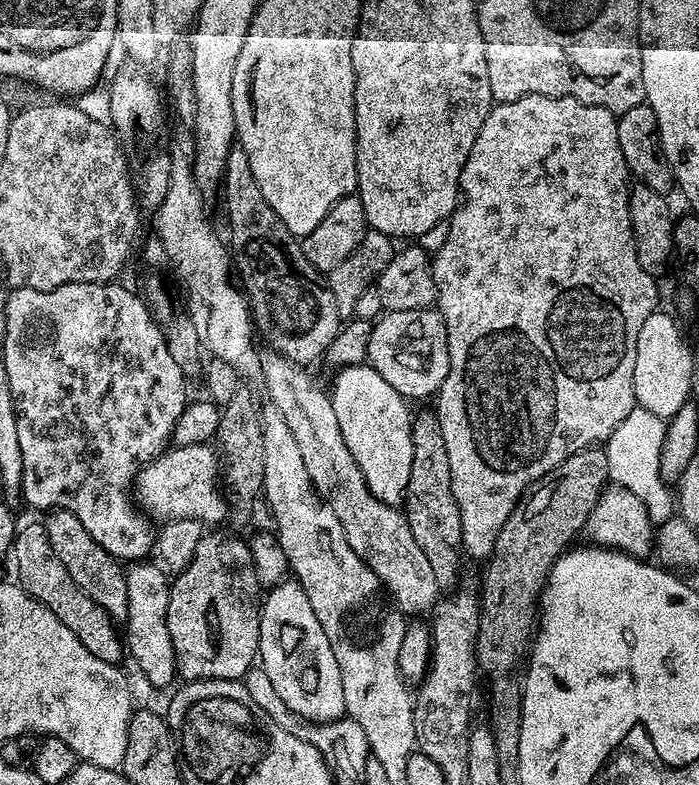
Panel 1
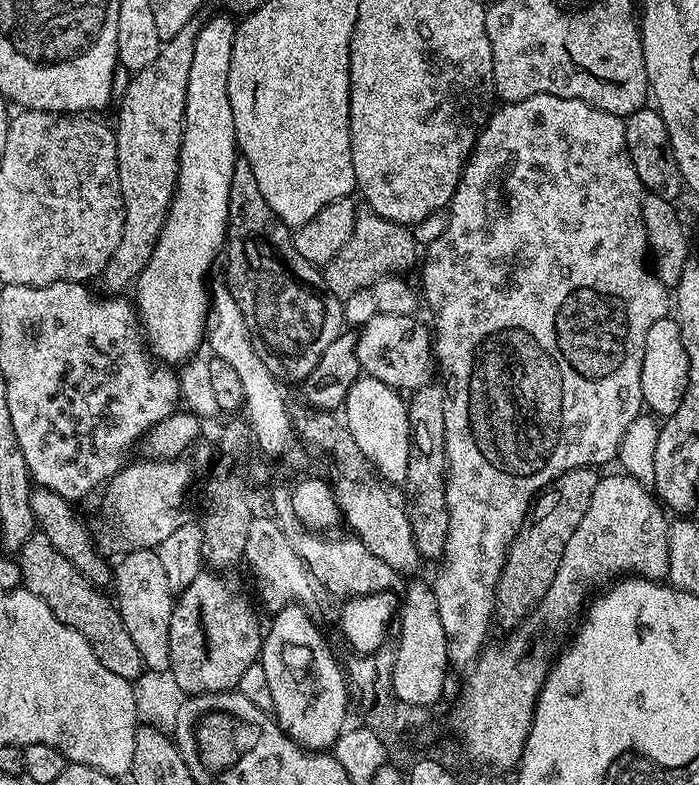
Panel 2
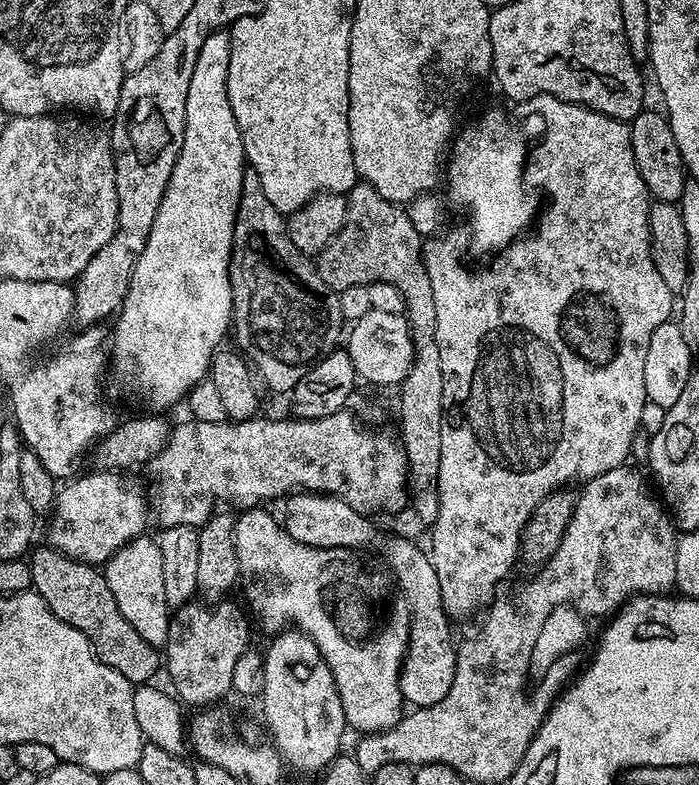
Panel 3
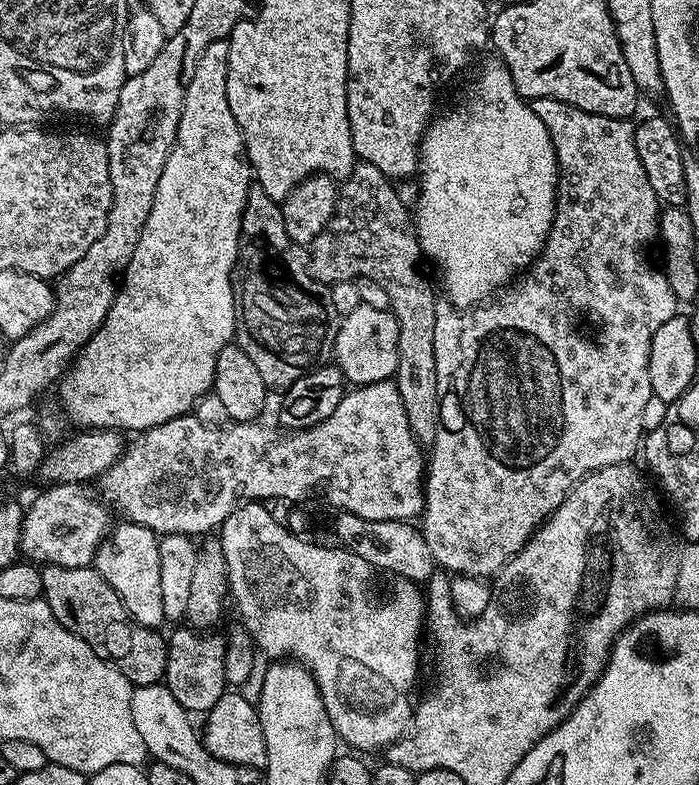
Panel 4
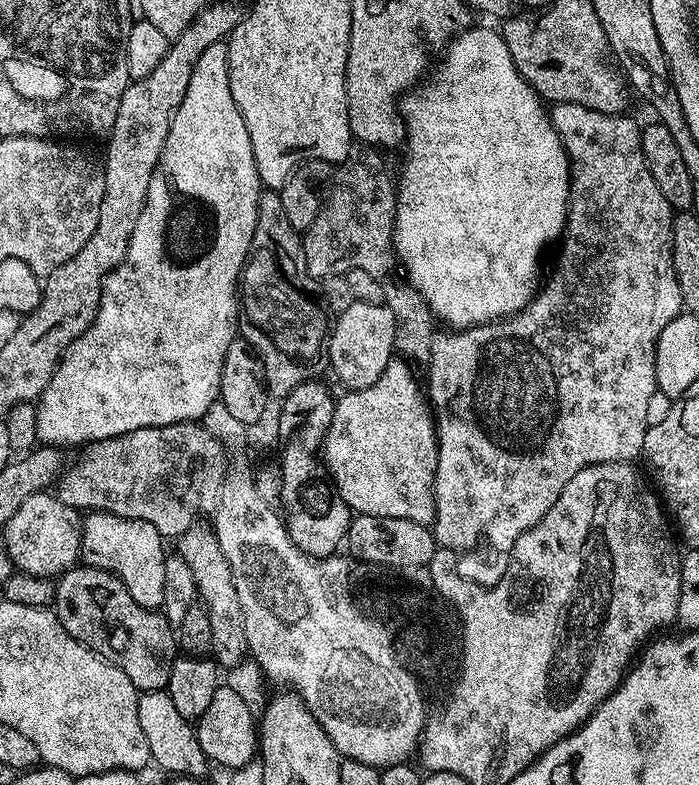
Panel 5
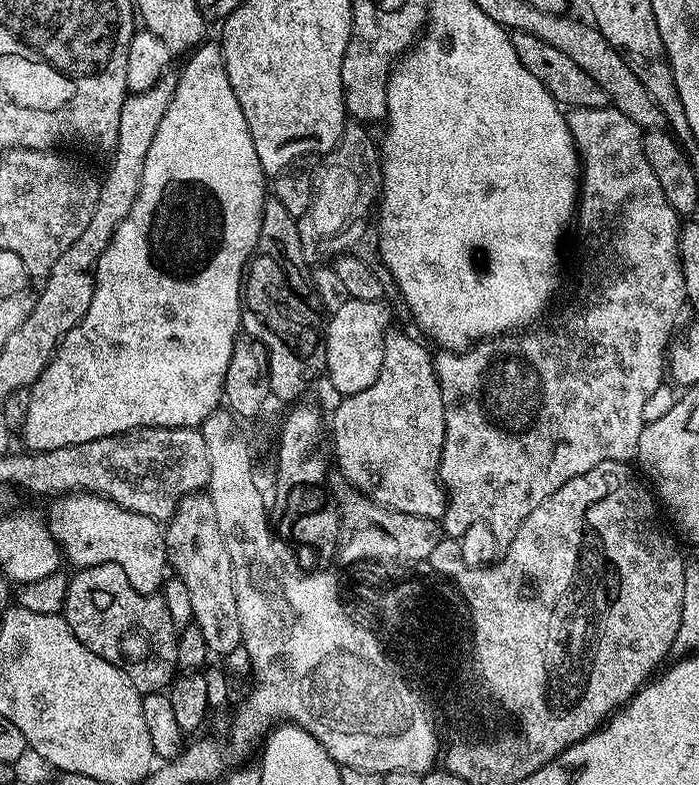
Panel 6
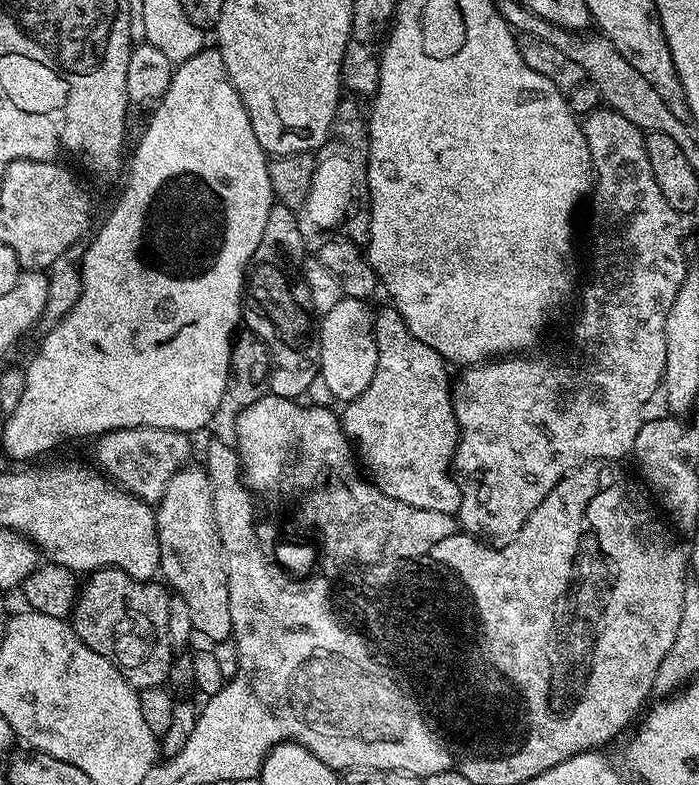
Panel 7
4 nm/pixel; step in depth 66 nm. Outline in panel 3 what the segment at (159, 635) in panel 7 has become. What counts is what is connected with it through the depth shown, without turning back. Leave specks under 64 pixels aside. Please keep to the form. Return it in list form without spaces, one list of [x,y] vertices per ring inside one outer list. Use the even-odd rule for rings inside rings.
[[[47,546],[33,547],[27,557],[27,562],[30,566],[34,591],[44,599],[46,606],[50,606],[50,610],[54,610],[54,614],[58,618],[62,618],[62,622],[66,622],[70,626],[74,626],[74,630],[86,634],[86,638],[92,643],[96,655],[103,664],[118,670],[118,674],[122,674],[122,678],[126,678],[133,686],[147,685],[151,681],[148,679],[159,668],[161,671],[161,653],[152,645],[147,644],[142,638],[142,634],[138,634],[138,630],[134,630],[134,626],[130,626],[130,622],[126,622],[126,618],[122,618],[122,610],[118,610],[118,602],[114,602],[114,594],[110,594],[110,586],[99,567],[83,564],[81,560],[69,560],[55,548]]]

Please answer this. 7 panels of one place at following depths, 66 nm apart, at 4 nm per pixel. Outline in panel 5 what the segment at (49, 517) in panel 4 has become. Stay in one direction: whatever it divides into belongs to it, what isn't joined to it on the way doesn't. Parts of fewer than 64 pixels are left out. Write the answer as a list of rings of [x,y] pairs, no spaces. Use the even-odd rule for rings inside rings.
[[[48,490],[30,494],[18,512],[6,522],[2,535],[12,567],[18,572],[34,574],[38,578],[59,578],[77,567],[81,559],[81,513]]]

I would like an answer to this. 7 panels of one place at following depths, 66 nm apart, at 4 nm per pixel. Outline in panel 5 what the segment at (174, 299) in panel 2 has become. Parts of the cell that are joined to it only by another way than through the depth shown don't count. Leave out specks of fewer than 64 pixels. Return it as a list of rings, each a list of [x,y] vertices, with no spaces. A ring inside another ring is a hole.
[[[221,42],[214,46],[206,46],[205,52],[199,56],[198,63],[194,65],[194,74],[190,74],[190,86],[186,86],[186,98],[182,98],[170,122],[170,130],[166,134],[166,146],[162,146],[160,161],[150,178],[150,190],[146,190],[146,202],[142,206],[142,214],[138,214],[138,222],[134,222],[134,232],[130,234],[124,261],[104,279],[102,298],[94,322],[78,338],[74,338],[71,346],[64,351],[64,355],[60,358],[60,365],[54,370],[46,390],[36,404],[38,441],[41,445],[87,446],[97,440],[109,440],[143,428],[196,422],[203,418],[212,404],[219,401],[226,350],[238,332],[238,285],[254,238],[261,191],[258,166],[254,162],[254,150],[250,146],[250,134],[246,134],[246,122],[242,122],[242,114],[234,102],[234,94],[230,94],[228,45]]]

